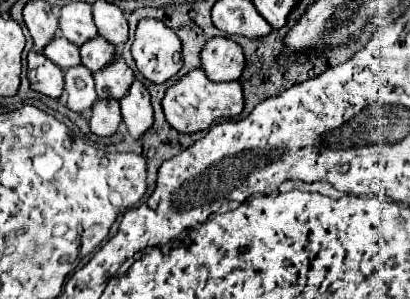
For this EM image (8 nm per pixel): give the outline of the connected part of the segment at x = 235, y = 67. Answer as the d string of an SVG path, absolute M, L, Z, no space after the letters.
M211 37L201 49L201 67L211 81L239 79L245 65L241 47L229 37Z

